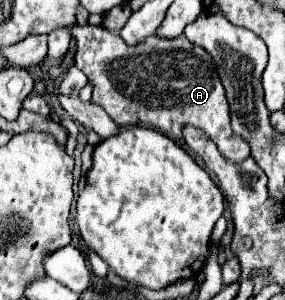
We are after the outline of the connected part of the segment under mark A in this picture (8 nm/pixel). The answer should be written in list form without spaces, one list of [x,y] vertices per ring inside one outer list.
[[[74,26],[72,36],[76,38],[74,66],[92,82],[92,102],[100,104],[120,128],[152,128],[184,146],[182,130],[190,124],[202,128],[226,160],[238,164],[250,156],[246,142],[230,130],[224,88],[204,48],[192,44],[186,36],[162,38],[156,34],[138,46],[126,46],[118,34],[102,26]]]

